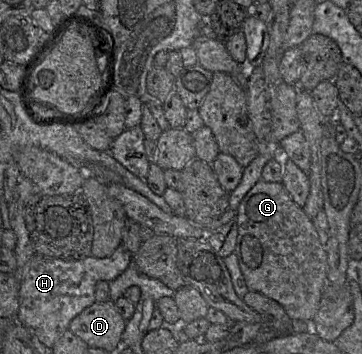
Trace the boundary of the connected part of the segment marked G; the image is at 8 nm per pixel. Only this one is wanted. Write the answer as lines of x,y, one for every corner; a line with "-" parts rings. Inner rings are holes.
259,180
242,199
235,221
238,237
234,253
249,291
277,301
291,319
312,321
328,273
327,252
312,219
294,202
282,182

